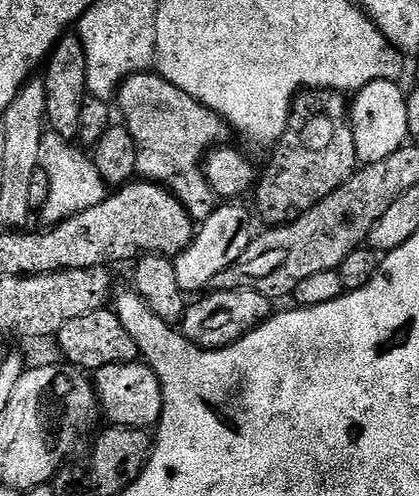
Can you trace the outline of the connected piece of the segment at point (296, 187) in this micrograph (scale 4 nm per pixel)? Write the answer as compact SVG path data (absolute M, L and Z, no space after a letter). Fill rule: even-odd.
M318 116L306 128L306 144L298 144L295 148L286 148L275 154L274 172L267 176L265 173L256 184L258 204L262 207L267 225L293 224L354 175L360 164L360 153L350 142L330 144L337 136L337 126L328 117Z

